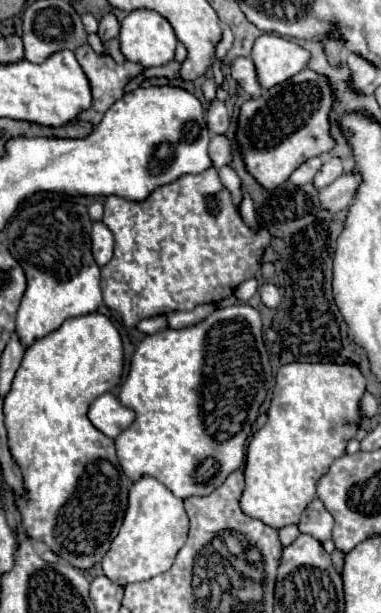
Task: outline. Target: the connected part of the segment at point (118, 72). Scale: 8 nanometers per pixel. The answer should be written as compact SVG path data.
M84 44L76 50L76 60L86 72L92 86L92 108L80 114L80 120L88 120L92 124L100 124L106 110L124 96L124 86L132 76L142 72L140 64L124 62L116 64L110 56L98 56L92 46Z

